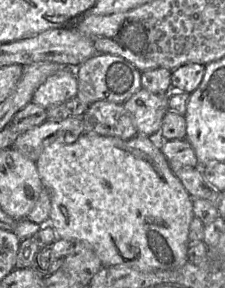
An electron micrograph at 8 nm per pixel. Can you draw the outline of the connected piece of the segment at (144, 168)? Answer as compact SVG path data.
M83 133L72 144L61 142L50 144L42 151L35 163L44 190L50 196L51 209L47 224L54 229L59 239L68 240L72 243L83 242L89 245L100 259L102 266L128 267L143 272L153 272L158 270L175 270L188 262L189 226L194 218L193 199L181 181L172 172L169 162L163 155L159 142L156 139L137 134L129 140L122 140L117 137Z

